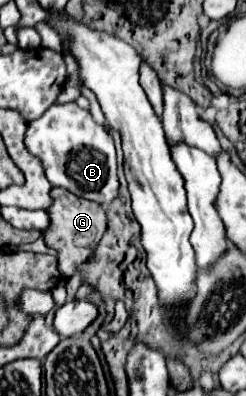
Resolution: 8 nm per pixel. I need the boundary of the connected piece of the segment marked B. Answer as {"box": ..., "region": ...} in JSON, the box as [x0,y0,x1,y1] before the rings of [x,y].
{"box":[24,102,118,204],"region":[[[76,102],[54,104],[40,118],[28,122],[24,144],[32,156],[40,158],[52,186],[66,188],[72,194],[98,204],[108,204],[116,198],[118,176],[114,140],[104,126],[94,122],[90,110],[80,108]]]}

